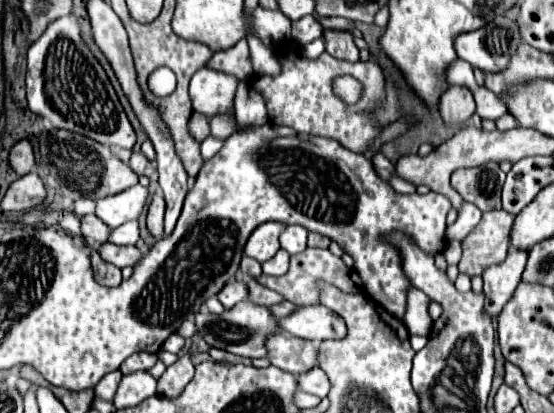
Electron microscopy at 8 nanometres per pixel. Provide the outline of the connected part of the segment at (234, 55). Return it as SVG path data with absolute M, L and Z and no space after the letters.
M242 38L242 40L240 40L234 48L230 48L230 50L214 52L212 62L208 62L206 66L208 66L208 68L214 68L214 70L224 70L224 72L234 74L234 76L240 76L240 78L250 78L250 76L252 76L252 66L250 66L248 48L244 46L244 40L246 40L246 38Z

